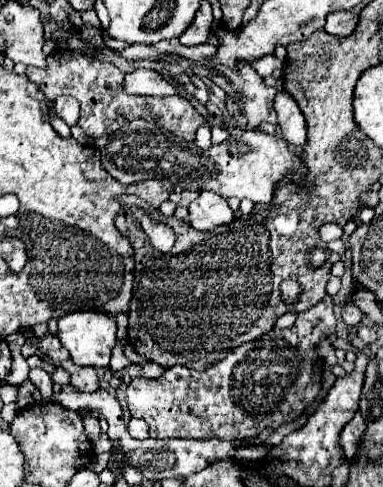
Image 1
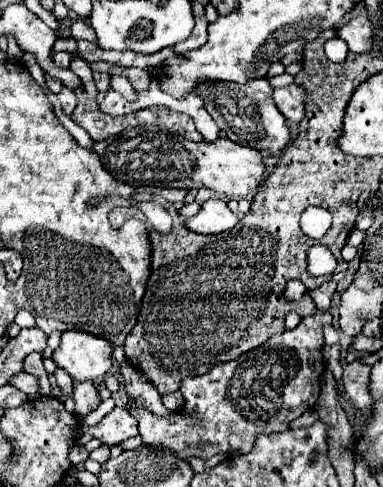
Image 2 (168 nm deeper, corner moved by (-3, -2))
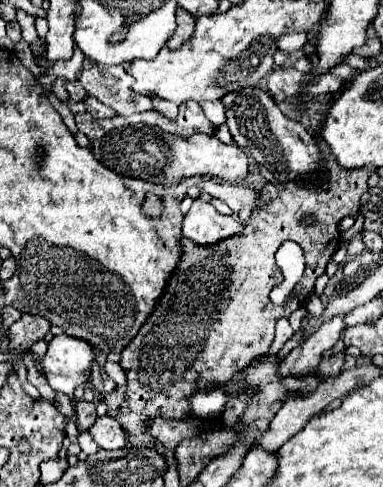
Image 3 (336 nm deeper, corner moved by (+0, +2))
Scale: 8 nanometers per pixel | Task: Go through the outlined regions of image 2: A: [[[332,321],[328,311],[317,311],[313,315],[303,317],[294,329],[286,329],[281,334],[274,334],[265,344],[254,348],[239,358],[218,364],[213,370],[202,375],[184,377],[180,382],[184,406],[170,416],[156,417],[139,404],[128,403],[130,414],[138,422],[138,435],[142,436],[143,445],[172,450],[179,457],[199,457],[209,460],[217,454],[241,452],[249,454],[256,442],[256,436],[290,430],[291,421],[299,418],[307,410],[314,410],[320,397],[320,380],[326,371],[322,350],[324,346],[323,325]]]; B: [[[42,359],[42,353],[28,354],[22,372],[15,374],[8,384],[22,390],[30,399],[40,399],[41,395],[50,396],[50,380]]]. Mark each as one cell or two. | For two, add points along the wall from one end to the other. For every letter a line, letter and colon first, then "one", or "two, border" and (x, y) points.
A: one
B: two, border (22, 371), (27, 371), (36, 377), (39, 391), (42, 394)

